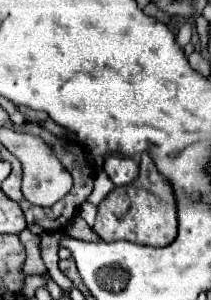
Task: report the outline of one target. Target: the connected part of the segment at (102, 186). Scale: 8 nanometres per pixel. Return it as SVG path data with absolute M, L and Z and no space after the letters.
M101 171L101 173L97 173L97 179L95 179L95 189L93 189L93 193L89 195L89 203L93 203L93 205L99 205L101 203L101 199L109 193L109 191L113 191L113 183L111 183L111 179L105 175L105 171Z

